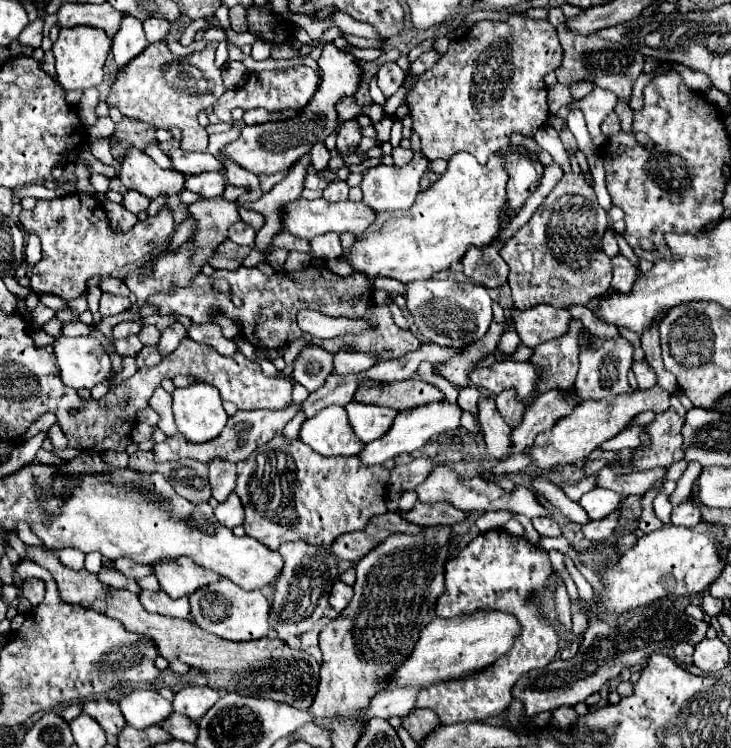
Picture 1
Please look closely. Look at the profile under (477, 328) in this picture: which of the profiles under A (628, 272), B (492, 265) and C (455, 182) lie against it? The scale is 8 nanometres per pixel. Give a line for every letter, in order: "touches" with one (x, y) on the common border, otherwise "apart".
A: apart
B: touches (477, 283)
C: touches (419, 279)

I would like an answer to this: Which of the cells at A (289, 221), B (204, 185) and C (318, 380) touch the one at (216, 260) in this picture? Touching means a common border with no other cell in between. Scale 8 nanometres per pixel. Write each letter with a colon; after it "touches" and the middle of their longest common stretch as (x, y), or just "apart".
A: apart
B: apart
C: apart

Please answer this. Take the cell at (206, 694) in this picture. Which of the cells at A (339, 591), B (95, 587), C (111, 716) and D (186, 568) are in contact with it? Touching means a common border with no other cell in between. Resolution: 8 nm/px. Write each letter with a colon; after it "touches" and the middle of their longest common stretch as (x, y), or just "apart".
A: apart
B: touches (213, 688)
C: apart
D: apart

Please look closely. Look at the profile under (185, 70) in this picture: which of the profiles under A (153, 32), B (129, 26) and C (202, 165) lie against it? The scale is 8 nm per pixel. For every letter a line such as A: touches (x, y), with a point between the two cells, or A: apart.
A: touches (156, 42)
B: touches (134, 57)
C: touches (192, 151)

